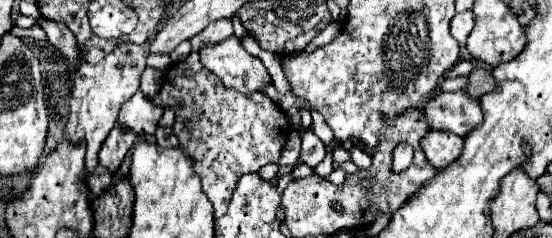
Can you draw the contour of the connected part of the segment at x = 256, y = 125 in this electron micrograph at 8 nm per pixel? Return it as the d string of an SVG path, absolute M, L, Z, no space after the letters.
M215 20L193 40L193 52L185 60L183 84L177 84L177 98L149 98L153 104L171 108L175 112L173 132L179 138L181 150L193 160L193 170L201 178L203 192L213 204L215 218L225 214L229 206L229 196L237 186L237 180L245 174L259 172L265 164L275 164L281 156L281 148L291 132L289 118L279 110L271 98L265 94L241 94L225 88L201 62L201 46L213 46L233 36L231 20Z

